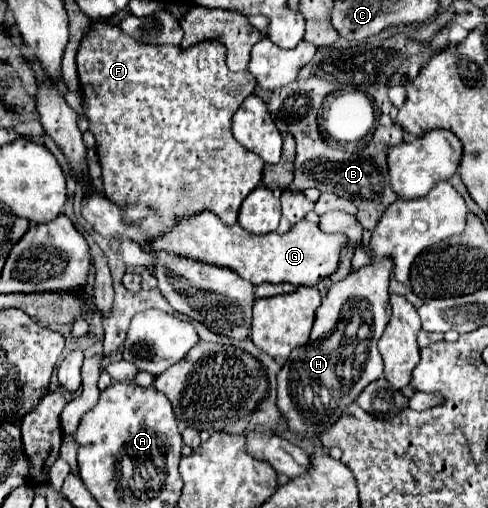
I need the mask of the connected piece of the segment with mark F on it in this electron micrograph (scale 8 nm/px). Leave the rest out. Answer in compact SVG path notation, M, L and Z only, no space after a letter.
M94 22L94 28L90 28L88 38L82 40L80 44L80 52L76 58L78 64L78 76L80 76L80 84L82 84L82 96L84 96L84 112L90 120L90 132L96 138L96 152L100 158L100 166L102 166L102 188L104 188L104 196L114 202L116 206L124 208L124 220L130 226L140 228L146 238L150 240L152 236L156 238L158 232L172 228L180 222L180 218L184 216L192 216L192 214L200 214L202 210L214 212L226 226L234 226L238 222L238 210L240 204L244 202L244 198L262 182L262 168L264 168L264 160L260 156L256 156L254 152L246 150L234 136L232 136L232 116L234 112L240 108L240 104L244 102L246 96L250 96L256 88L256 78L246 70L246 72L230 72L226 66L226 52L224 46L216 40L204 40L204 44L194 44L192 48L180 48L180 46L146 46L140 44L138 40L132 40L130 36L124 36L120 32L118 24L112 22Z

